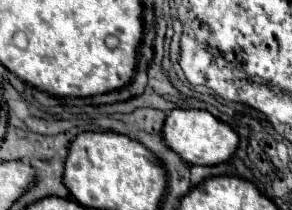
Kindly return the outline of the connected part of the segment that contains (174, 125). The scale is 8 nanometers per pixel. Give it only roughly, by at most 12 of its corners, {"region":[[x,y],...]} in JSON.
{"region":[[174,108],[162,138],[184,162],[214,166],[238,134],[208,110]]}

